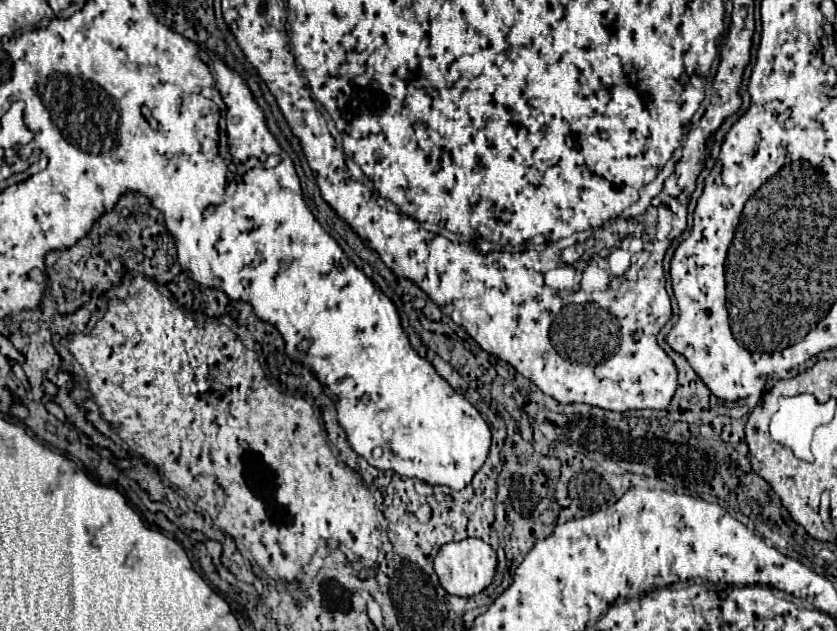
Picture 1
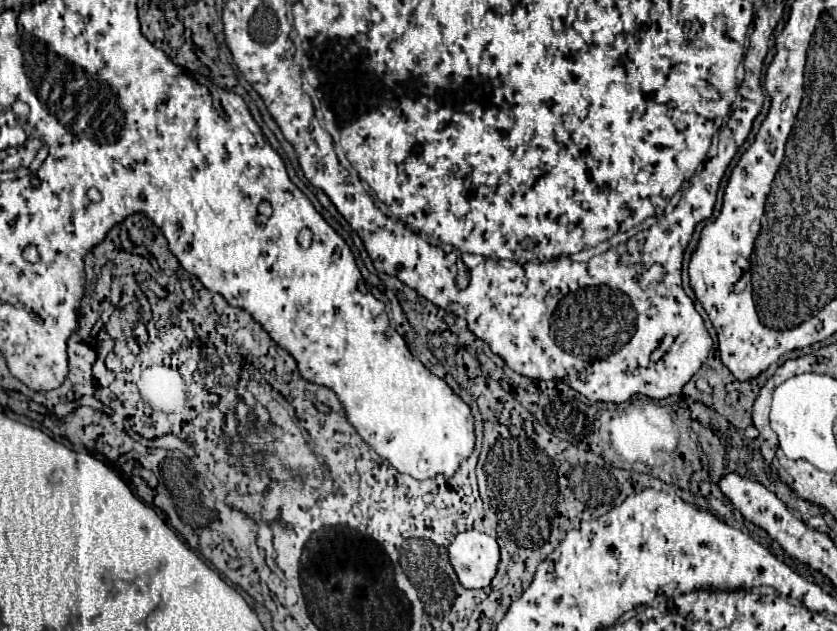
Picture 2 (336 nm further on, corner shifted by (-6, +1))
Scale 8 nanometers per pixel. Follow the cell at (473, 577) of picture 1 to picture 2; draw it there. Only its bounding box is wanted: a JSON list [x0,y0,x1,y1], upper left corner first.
[448,530,500,588]

